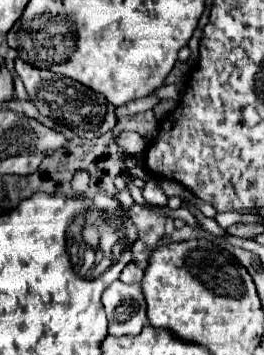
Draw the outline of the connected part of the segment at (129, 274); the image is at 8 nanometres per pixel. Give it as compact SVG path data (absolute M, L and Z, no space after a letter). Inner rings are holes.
M129 263L129 265L123 269L123 273L121 273L119 279L121 279L123 283L139 283L141 277L143 277L143 271L141 271L139 267L135 267L133 263Z

